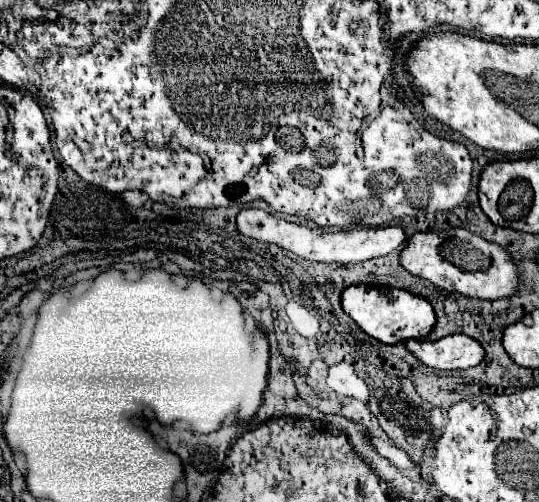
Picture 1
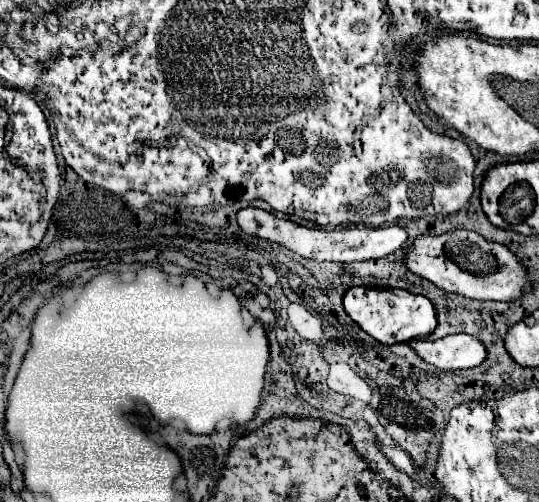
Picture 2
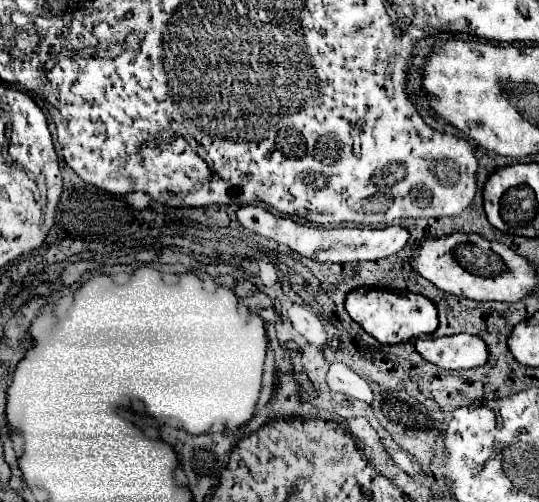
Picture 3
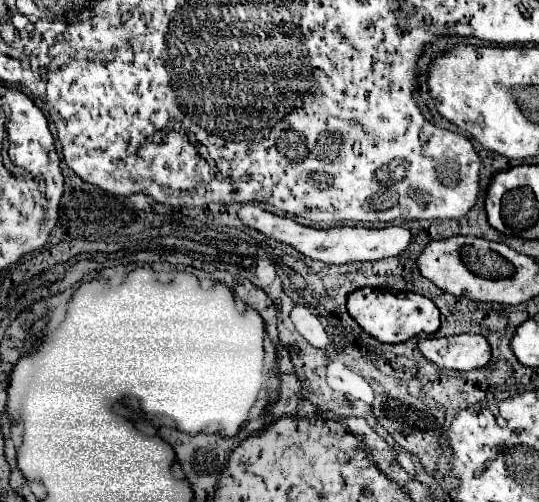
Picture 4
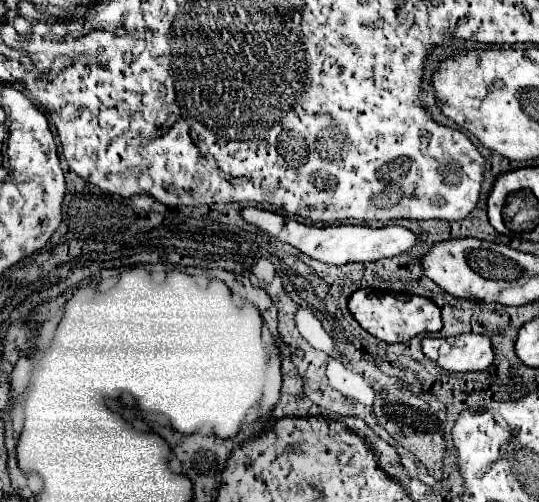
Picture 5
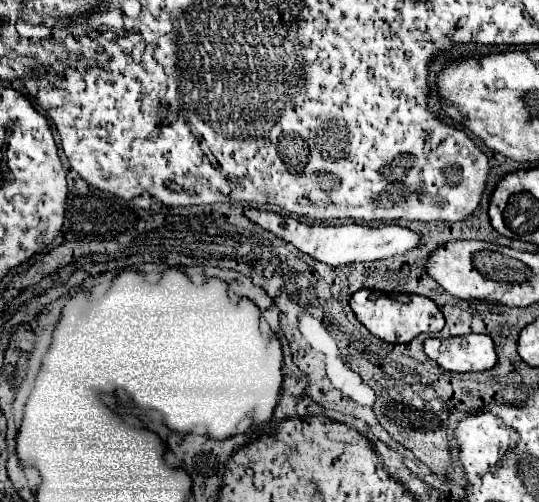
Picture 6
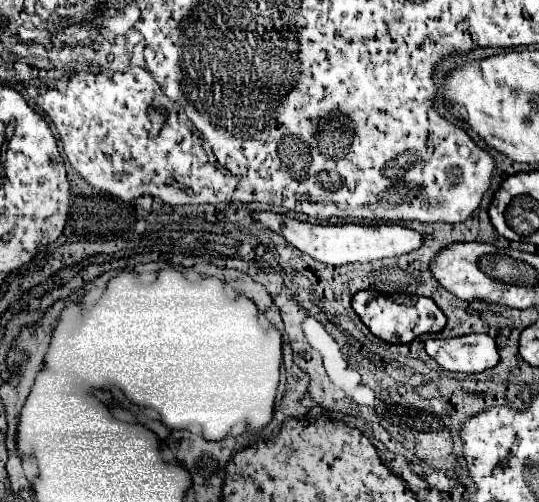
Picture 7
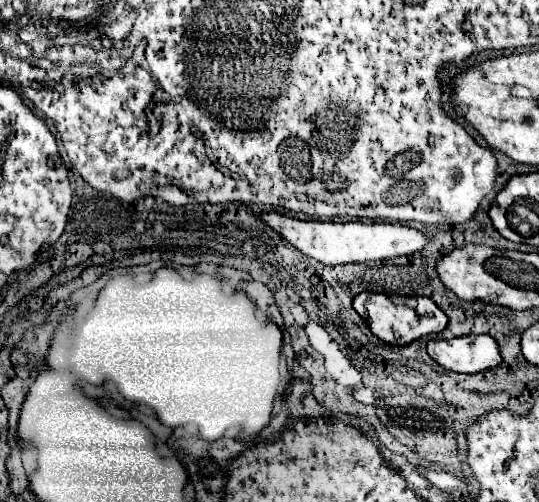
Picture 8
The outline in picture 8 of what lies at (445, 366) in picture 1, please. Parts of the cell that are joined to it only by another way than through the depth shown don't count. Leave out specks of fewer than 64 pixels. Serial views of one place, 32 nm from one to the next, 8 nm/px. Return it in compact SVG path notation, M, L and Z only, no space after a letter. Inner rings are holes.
M468 334L450 340L430 340L428 354L442 368L462 374L476 374L502 364L500 346L492 336Z

